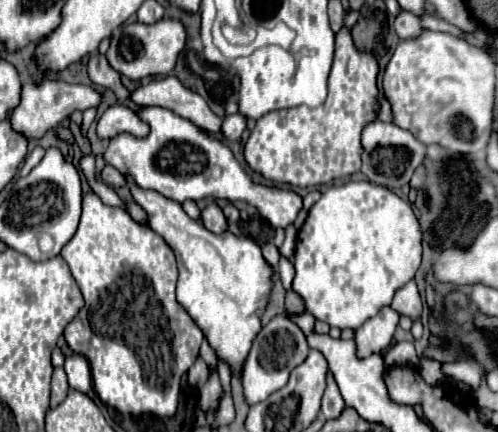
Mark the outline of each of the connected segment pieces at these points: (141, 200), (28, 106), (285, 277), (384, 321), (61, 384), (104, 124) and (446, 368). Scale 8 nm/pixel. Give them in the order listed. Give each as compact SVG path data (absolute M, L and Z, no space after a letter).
M128 183L128 189L132 201L146 211L148 227L164 237L176 255L180 271L176 285L178 303L204 333L204 339L210 343L216 357L230 367L232 375L240 373L252 341L262 327L262 315L270 301L276 267L262 257L260 245L250 237L240 237L232 231L214 235L212 231L206 231L204 225L190 219L180 203L158 195L156 191L134 187L134 183Z
M30 79L22 87L22 103L12 111L10 123L12 123L12 129L18 131L20 135L26 135L26 139L40 139L62 119L70 117L72 111L76 109L84 111L88 107L98 107L98 105L100 105L100 93L96 93L92 87L68 85L64 81L52 81L52 79L44 79L36 85Z
M280 256L277 268L284 288L286 290L290 290L293 279L295 277L295 269L293 263L285 257Z
M384 307L374 319L368 319L358 331L356 331L356 355L360 359L382 353L394 335L394 329L398 327L398 313L392 307Z
M56 367L52 373L52 395L50 395L50 407L58 407L62 403L62 399L66 399L68 395L68 381L66 381L66 373L62 367Z
M112 105L104 111L104 115L98 121L98 137L100 139L112 139L120 133L130 133L138 139L146 137L150 127L138 119L138 113L126 105Z
M442 361L440 369L442 369L442 373L446 377L456 379L456 381L462 381L462 383L470 385L474 391L482 383L480 367L476 363L472 363L472 361Z

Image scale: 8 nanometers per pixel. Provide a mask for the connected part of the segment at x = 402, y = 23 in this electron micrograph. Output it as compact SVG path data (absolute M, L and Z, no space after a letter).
M404 11L404 13L400 13L400 15L396 17L394 27L396 27L396 33L398 33L400 39L412 39L412 37L418 37L418 35L424 31L420 19L418 19L416 15L408 13L408 11Z

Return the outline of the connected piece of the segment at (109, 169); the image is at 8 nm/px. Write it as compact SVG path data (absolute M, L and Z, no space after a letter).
M106 165L102 169L102 181L108 183L108 185L112 185L112 187L124 187L126 185L124 175L116 167L112 167L112 165Z

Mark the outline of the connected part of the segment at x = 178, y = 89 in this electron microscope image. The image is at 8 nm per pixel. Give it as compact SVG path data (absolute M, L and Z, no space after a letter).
M174 75L138 87L136 91L132 91L130 99L138 105L166 107L176 115L190 119L196 127L204 131L220 133L222 119L210 111L210 107L198 93L186 89Z

